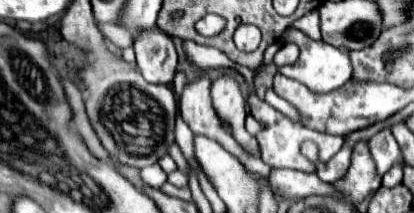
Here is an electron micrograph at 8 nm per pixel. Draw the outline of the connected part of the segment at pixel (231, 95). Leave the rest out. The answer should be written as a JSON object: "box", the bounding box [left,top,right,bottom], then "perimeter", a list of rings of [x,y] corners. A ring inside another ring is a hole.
{"box":[210,76,260,156],"perimeter":[[[224,76],[216,82],[212,82],[210,96],[212,96],[212,106],[216,108],[216,114],[220,116],[220,120],[224,124],[228,124],[228,128],[232,130],[232,136],[236,138],[236,142],[244,150],[254,152],[258,156],[260,154],[258,142],[244,130],[246,98],[242,96],[236,80],[230,78],[230,76]]]}

